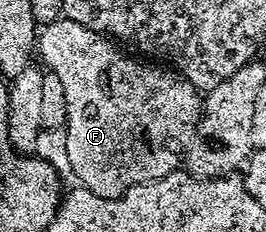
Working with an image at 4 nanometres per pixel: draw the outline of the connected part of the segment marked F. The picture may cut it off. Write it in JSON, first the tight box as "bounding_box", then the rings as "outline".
{"bounding_box":[36,19,202,198],"outline":[[[65,19],[39,30],[36,51],[64,91],[66,155],[71,174],[83,188],[100,198],[118,198],[132,186],[151,184],[179,168],[185,145],[201,117],[202,99],[190,81],[171,70],[144,61],[136,63],[105,34]]]}

